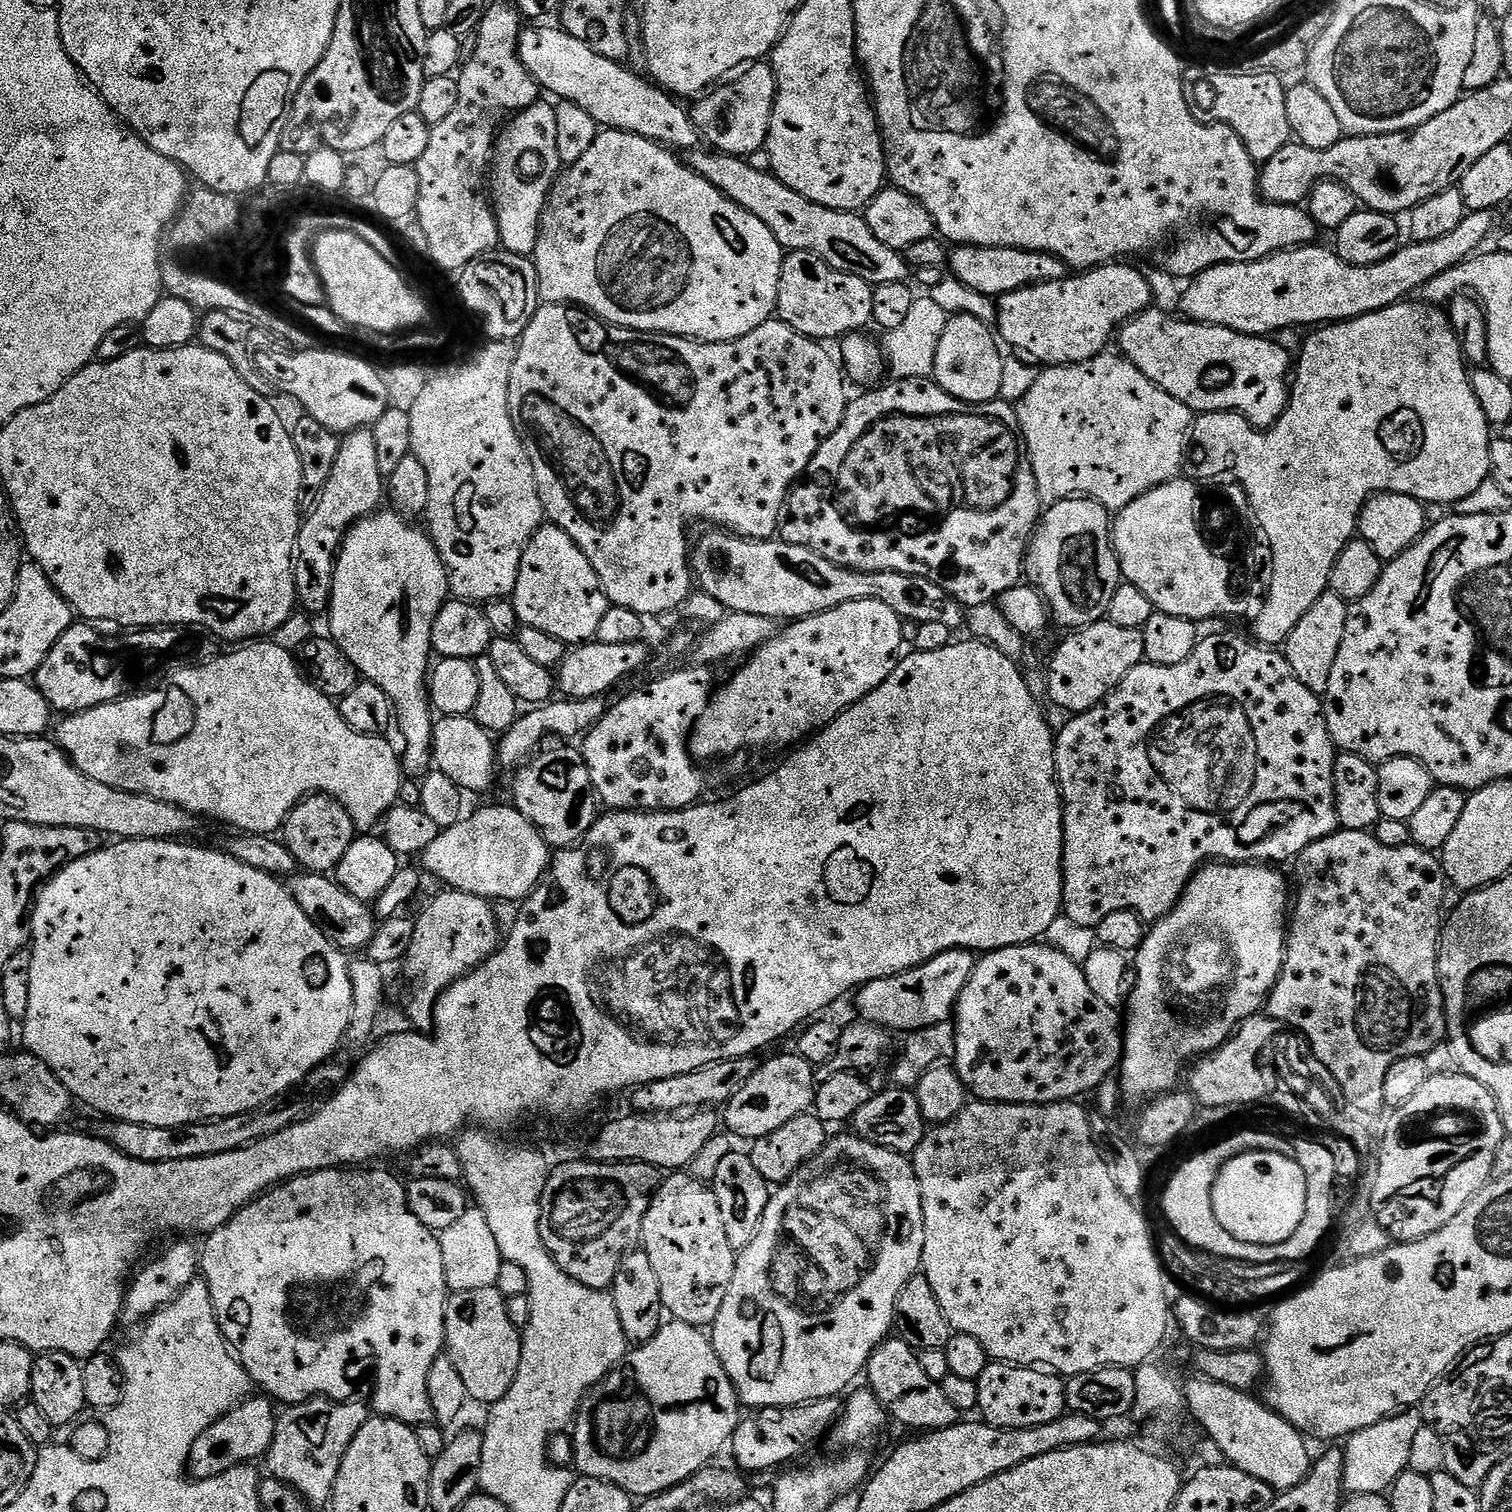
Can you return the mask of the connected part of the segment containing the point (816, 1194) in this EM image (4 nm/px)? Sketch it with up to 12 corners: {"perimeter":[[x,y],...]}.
{"perimeter":[[833,1135],[710,1325],[748,1410],[839,1397],[921,1271],[907,1155]]}

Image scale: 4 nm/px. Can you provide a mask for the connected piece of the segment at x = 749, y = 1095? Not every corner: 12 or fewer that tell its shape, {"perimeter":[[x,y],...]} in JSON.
{"perimeter":[[772,1056],[722,1112],[733,1137],[774,1134],[813,1107],[813,1065]]}

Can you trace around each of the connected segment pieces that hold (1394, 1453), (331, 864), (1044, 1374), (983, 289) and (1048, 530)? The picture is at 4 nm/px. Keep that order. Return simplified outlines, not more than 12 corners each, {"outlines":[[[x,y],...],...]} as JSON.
{"outlines":[[[1401,1410],[1343,1445],[1344,1491],[1387,1493],[1422,1417]],[[305,796],[282,839],[306,872],[335,873],[358,836],[333,796]],[[990,1362],[975,1380],[995,1428],[1054,1422],[1066,1384],[1036,1366]],[[955,245],[946,268],[993,298],[1070,272],[1049,252]],[[1109,509],[1041,515],[1026,568],[1064,630],[1105,619],[1122,582]]]}

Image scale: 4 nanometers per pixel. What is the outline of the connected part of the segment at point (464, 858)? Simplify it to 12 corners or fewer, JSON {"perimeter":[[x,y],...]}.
{"perimeter":[[515,806],[469,811],[423,871],[489,902],[522,902],[550,845]]}

